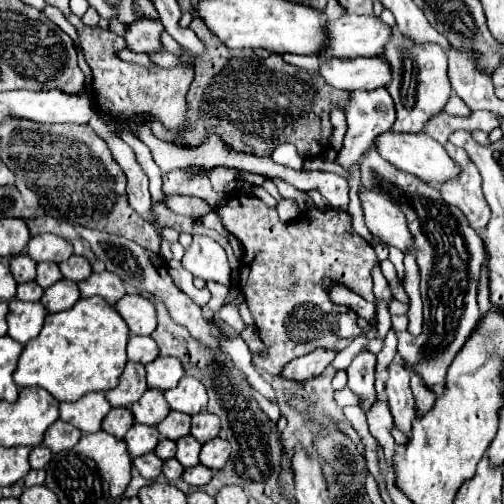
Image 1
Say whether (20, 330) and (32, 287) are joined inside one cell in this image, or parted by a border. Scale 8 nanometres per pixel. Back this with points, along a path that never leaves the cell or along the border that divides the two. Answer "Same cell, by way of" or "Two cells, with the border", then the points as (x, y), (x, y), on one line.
Two cells, with the border (15, 298), (17, 300), (27, 302), (41, 301)

